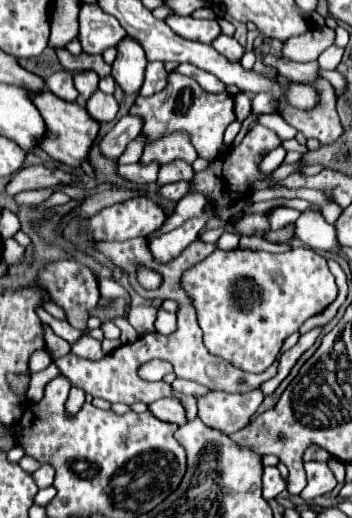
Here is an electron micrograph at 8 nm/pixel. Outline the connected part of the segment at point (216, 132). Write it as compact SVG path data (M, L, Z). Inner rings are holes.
M177 71L169 73L167 87L163 91L159 91L157 95L151 95L151 97L139 95L129 109L129 115L141 117L141 121L143 121L141 135L145 137L145 143L171 135L175 131L185 131L201 159L213 159L219 155L219 151L223 147L223 133L225 133L227 125L235 121L233 95L229 95L227 91L207 93L199 87L199 83L195 79L185 77Z

